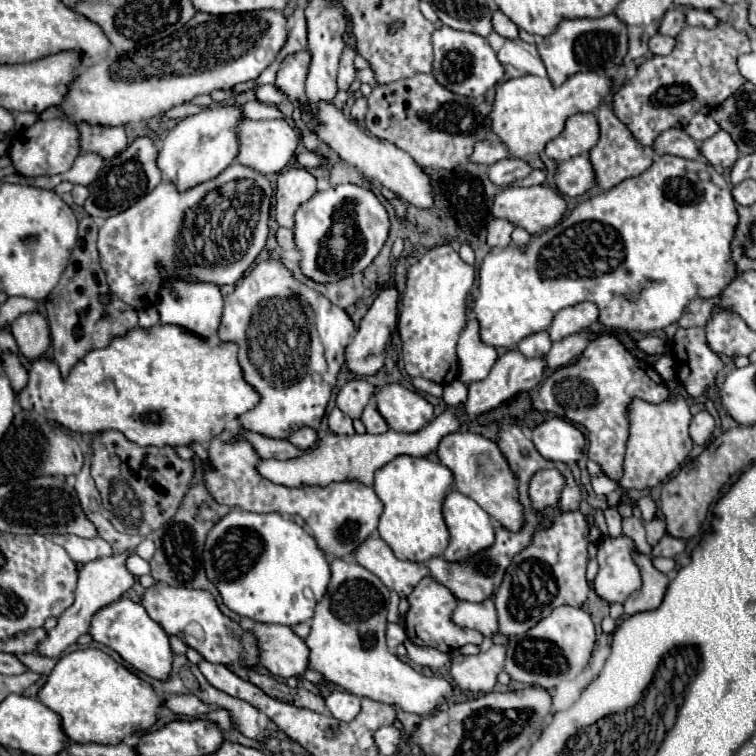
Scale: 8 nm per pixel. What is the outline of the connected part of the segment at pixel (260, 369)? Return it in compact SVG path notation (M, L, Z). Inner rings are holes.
M266 260L256 264L242 280L238 280L236 290L224 298L222 322L218 328L218 338L222 344L234 342L238 346L238 362L242 368L242 376L260 394L260 402L250 412L238 416L240 426L244 430L278 440L288 438L302 426L318 428L326 412L326 404L332 396L332 388L330 384L326 384L326 358L316 356L322 352L322 342L318 340L318 332L310 316L312 310L302 304L302 298L294 292L292 286L298 286L298 282L292 278L292 274L284 268L282 262Z

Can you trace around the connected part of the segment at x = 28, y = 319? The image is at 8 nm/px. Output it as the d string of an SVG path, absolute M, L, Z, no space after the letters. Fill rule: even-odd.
M26 312L12 322L12 336L20 348L20 354L28 360L44 356L50 346L48 320L38 312Z

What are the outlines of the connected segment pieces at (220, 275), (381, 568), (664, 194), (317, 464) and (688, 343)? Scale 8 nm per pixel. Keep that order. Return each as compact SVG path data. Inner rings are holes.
M236 162L214 180L198 184L198 188L192 188L190 192L178 192L168 180L162 180L148 196L138 200L128 210L108 218L100 228L98 252L110 290L122 302L140 310L158 302L158 292L166 280L210 282L220 288L236 284L266 244L270 198L272 186L266 176Z
M368 538L364 544L360 544L356 562L376 574L390 590L398 592L400 598L408 598L414 586L430 574L426 564L398 560L382 538Z
M664 154L654 158L654 164L642 172L636 178L624 180L622 184L618 184L616 188L612 188L610 192L602 192L598 196L592 196L590 200L578 204L570 216L562 218L556 226L544 230L542 234L534 236L530 240L530 244L526 246L526 252L518 252L518 248L514 248L512 244L502 248L502 250L490 250L488 256L484 258L484 266L480 266L480 288L478 288L478 296L472 302L472 310L476 314L476 320L480 324L480 340L488 346L494 348L512 348L516 346L522 338L546 330L554 318L554 314L566 306L574 306L578 302L590 300L596 302L600 308L600 322L606 324L608 328L622 328L622 330L638 330L638 332L654 332L654 330L662 330L674 322L678 322L678 318L682 316L684 308L688 306L688 302L696 296L702 298L710 298L720 294L732 278L736 278L736 270L730 264L730 242L734 236L734 226L738 224L738 214L736 214L736 202L732 196L732 188L728 186L728 182L724 180L722 174L718 174L704 158L698 160L686 160L680 156L672 156L672 154Z
M446 410L438 418L434 418L428 426L424 426L418 432L396 432L386 430L384 434L354 434L354 436L326 436L318 442L316 448L312 448L306 456L300 456L298 460L262 460L258 466L258 472L268 478L274 484L282 486L300 486L300 484L320 484L326 486L330 482L338 480L362 480L366 486L372 486L374 472L382 468L386 462L400 454L408 456L426 456L428 452L438 448L440 438L446 434L458 430L460 424L454 416L454 412Z
M678 328L674 334L674 356L678 380L694 398L700 396L722 370L722 360L708 348L702 328Z

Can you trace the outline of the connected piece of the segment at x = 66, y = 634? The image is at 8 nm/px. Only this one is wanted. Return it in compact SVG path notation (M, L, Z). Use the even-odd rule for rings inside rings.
M132 552L114 554L114 556L102 558L102 560L92 560L92 562L86 562L86 564L78 570L78 588L76 588L74 604L62 612L62 616L58 618L58 626L52 628L52 630L48 632L48 638L38 646L38 652L40 652L40 654L58 658L70 644L74 644L84 632L90 630L92 618L94 618L94 614L96 614L98 610L102 610L104 606L116 602L128 588L132 588L134 576L126 570L126 564L124 564L128 554L132 554Z

